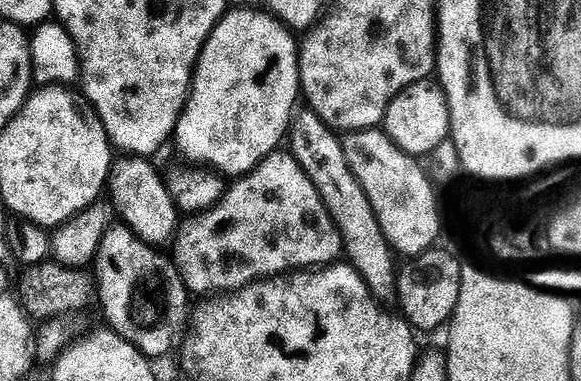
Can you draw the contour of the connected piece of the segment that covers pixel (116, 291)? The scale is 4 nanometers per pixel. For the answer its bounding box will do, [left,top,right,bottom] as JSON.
[93,224,193,360]

